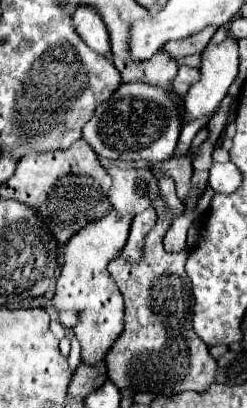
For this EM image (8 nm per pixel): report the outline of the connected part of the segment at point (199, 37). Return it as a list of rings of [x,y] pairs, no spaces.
[[[205,27],[197,35],[189,35],[189,37],[179,39],[179,41],[169,41],[165,45],[165,51],[173,59],[181,59],[181,57],[187,57],[187,55],[201,53],[207,47],[207,43],[209,43],[209,39],[213,37],[215,31],[217,31],[217,27]]]

